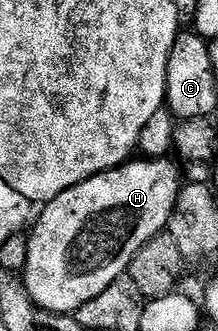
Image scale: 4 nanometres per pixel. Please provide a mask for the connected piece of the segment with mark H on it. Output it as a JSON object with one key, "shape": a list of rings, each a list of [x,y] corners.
{"shape":[[[169,157],[130,159],[115,169],[109,169],[105,173],[95,175],[91,179],[87,179],[67,191],[63,191],[63,195],[59,195],[53,201],[48,202],[48,204],[42,208],[45,210],[42,211],[41,218],[37,221],[37,226],[35,226],[36,221],[32,226],[32,229],[34,228],[33,233],[30,232],[28,234],[29,250],[27,251],[27,265],[23,272],[23,284],[31,295],[33,302],[35,302],[40,309],[45,309],[49,313],[73,315],[76,314],[79,307],[83,307],[83,303],[91,303],[91,299],[95,299],[95,295],[101,294],[106,287],[111,287],[111,283],[115,283],[115,279],[126,276],[129,271],[129,264],[135,259],[135,255],[139,255],[141,248],[151,239],[155,239],[160,233],[168,230],[169,221],[173,218],[173,212],[175,211],[177,196],[181,194],[182,184],[183,173],[176,160],[170,159]]]}

